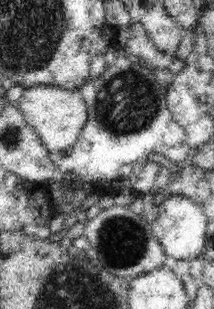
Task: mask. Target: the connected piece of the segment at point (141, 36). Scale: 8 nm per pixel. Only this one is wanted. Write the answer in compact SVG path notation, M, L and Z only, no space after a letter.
M142 22L133 23L129 27L128 33L130 38L125 47L127 56L133 55L134 57L142 58L152 67L157 67L161 70L166 69L172 63L172 57L163 53L152 42Z

